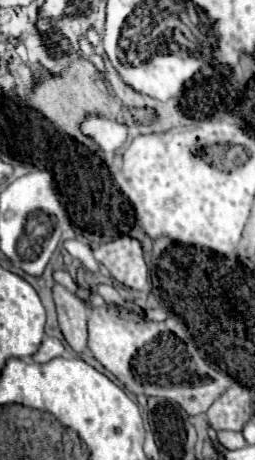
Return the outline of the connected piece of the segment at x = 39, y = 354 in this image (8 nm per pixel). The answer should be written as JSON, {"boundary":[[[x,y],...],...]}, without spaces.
{"boundary":[[[43,338],[43,342],[39,344],[37,352],[31,358],[35,362],[49,362],[51,358],[57,358],[57,356],[63,356],[63,354],[65,354],[65,348],[57,338]]]}

